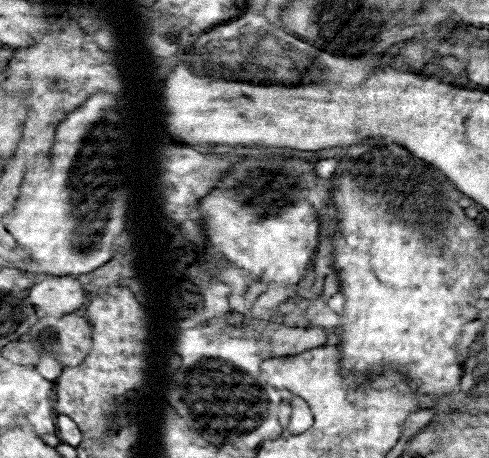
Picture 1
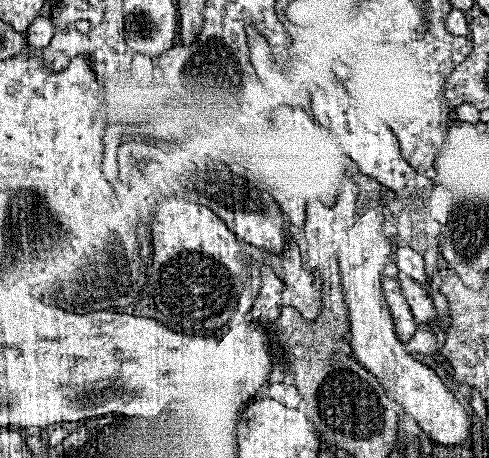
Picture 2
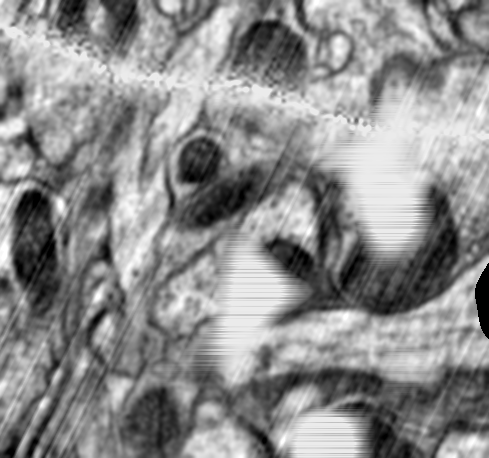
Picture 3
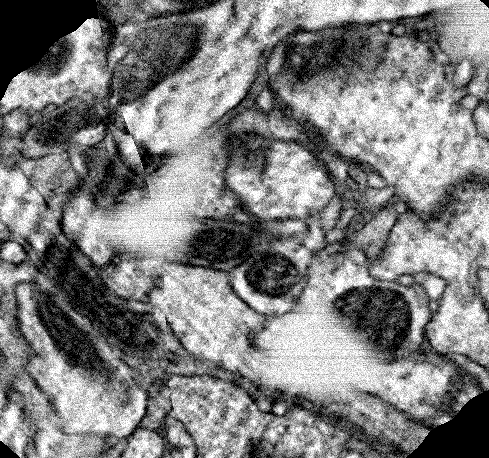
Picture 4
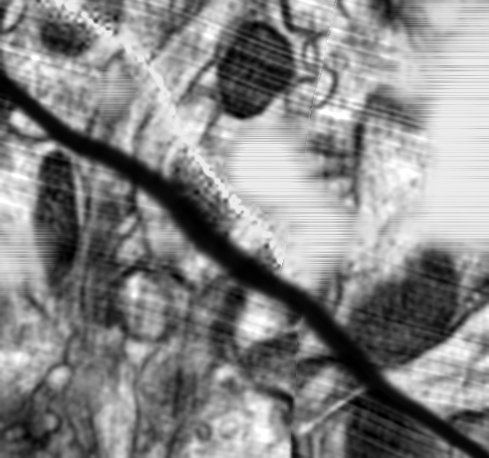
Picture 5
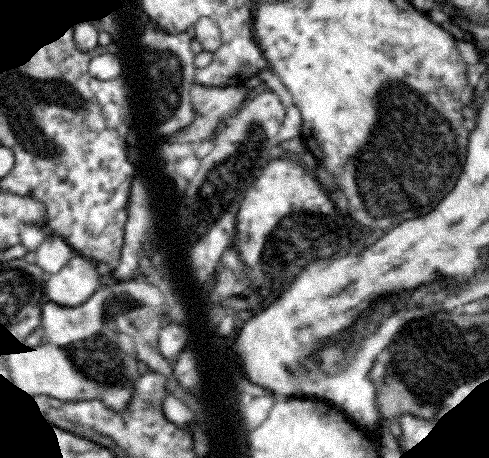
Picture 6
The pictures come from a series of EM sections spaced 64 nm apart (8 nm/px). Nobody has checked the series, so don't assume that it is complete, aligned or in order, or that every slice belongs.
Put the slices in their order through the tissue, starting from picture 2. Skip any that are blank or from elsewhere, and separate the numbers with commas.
2, 6, 3, 5, 1, 4

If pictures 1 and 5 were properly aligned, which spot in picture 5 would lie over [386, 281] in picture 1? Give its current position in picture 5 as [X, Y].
[395, 223]

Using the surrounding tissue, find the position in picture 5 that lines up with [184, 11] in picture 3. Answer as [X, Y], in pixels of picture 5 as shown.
[173, 8]

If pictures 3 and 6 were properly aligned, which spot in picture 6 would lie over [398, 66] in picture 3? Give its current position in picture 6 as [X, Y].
[267, 11]

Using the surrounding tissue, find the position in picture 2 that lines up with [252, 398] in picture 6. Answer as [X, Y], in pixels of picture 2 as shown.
[285, 383]

